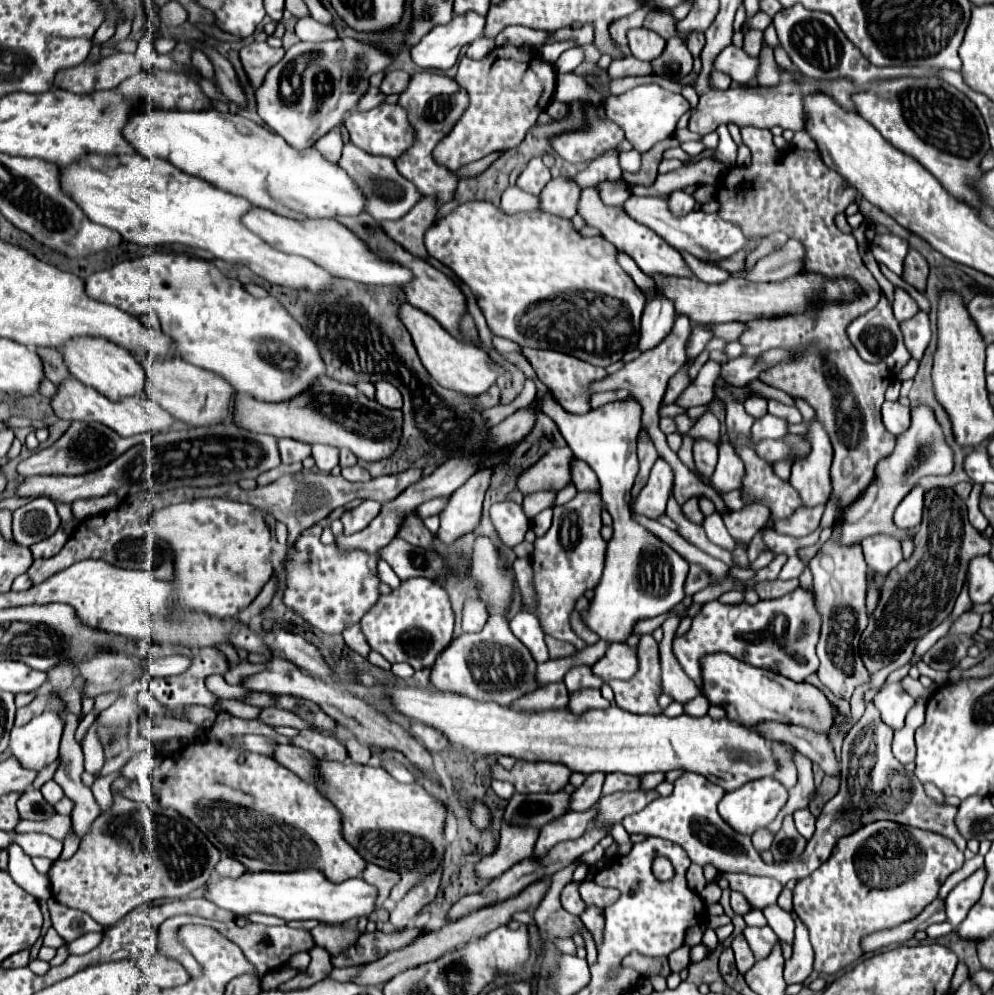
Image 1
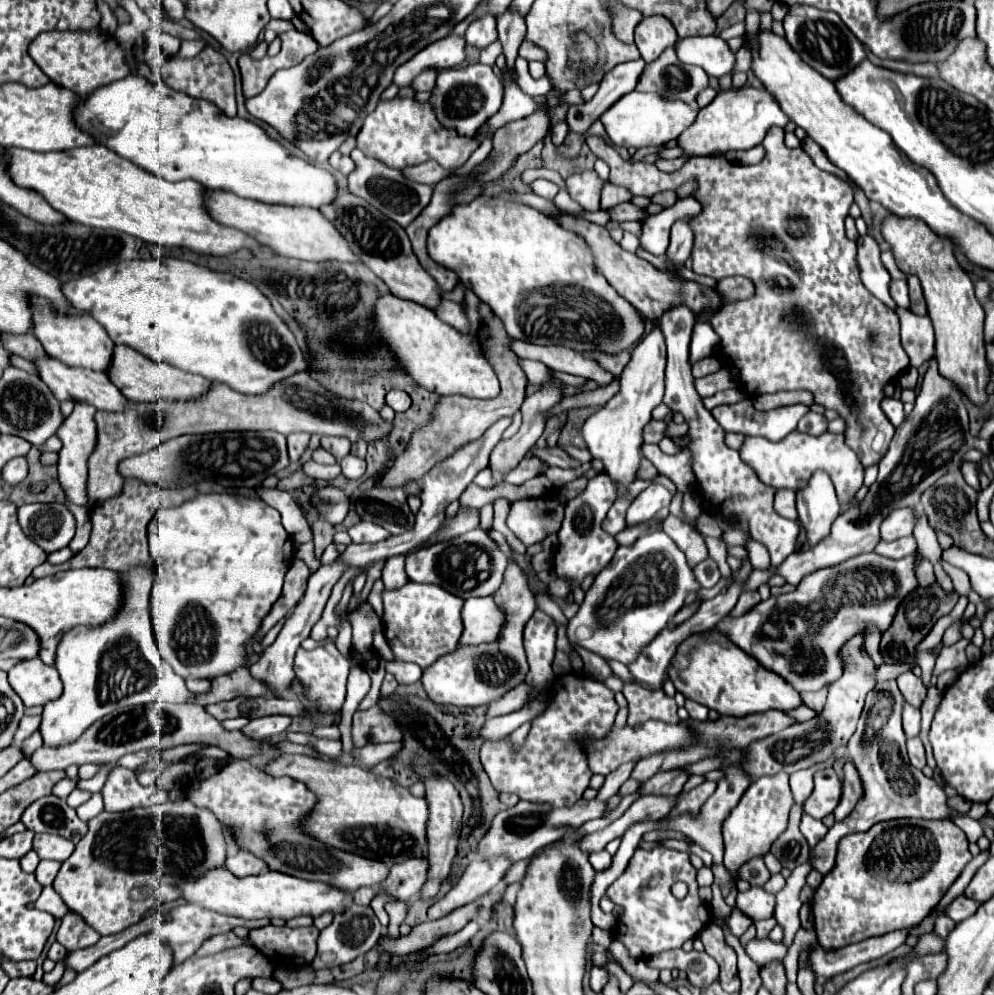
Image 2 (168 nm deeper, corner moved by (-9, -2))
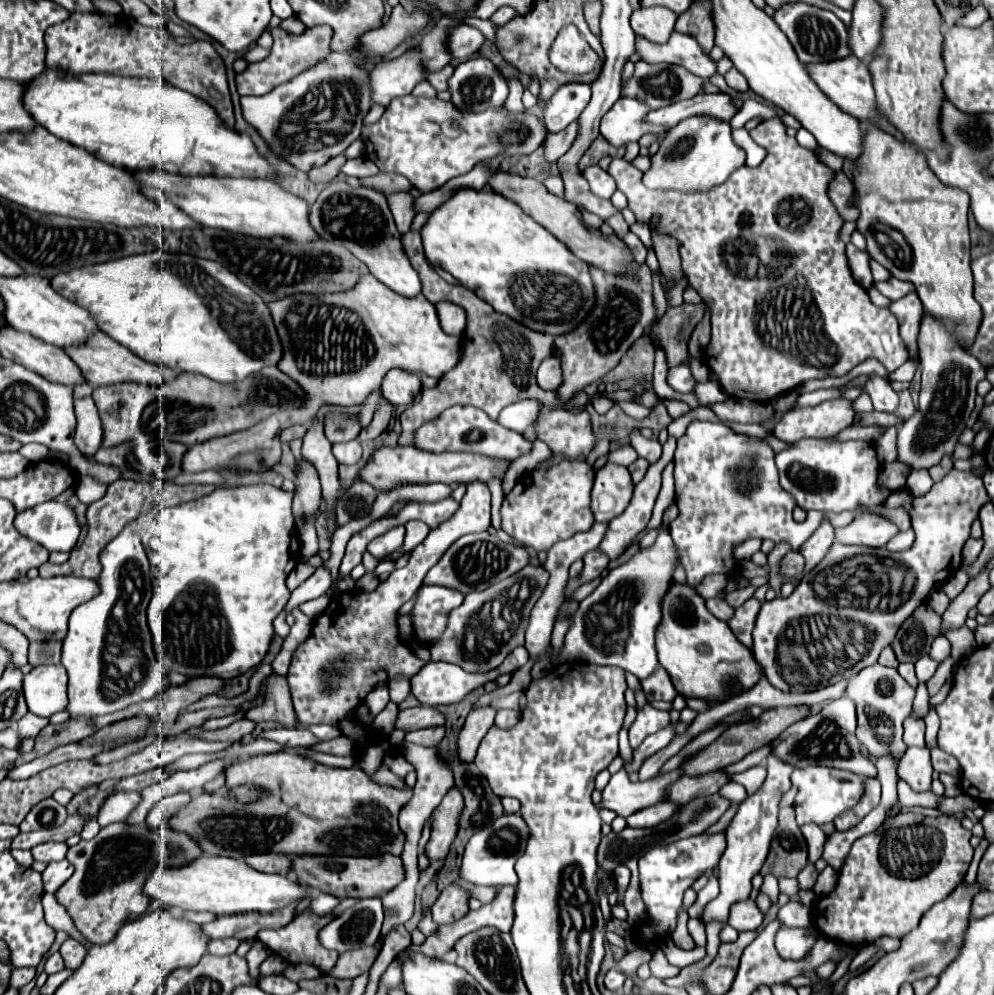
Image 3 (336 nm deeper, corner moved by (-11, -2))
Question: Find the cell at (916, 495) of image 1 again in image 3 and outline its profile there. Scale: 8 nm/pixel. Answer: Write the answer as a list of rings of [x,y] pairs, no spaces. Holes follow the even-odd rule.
[[[864,513],[856,517],[850,525],[836,529],[836,541],[846,545],[866,545],[866,547],[884,547],[900,529],[890,519],[876,513]]]

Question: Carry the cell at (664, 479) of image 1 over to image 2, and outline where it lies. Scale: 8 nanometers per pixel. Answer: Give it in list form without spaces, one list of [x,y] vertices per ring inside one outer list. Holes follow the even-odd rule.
[[[655,484],[650,485],[628,507],[626,525],[636,525],[636,523],[642,523],[642,521],[648,521],[662,507],[668,507],[671,501],[672,495],[666,487]]]

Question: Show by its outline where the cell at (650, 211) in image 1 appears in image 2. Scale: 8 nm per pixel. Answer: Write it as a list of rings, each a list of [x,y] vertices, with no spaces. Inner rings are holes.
[[[630,201],[628,203],[620,203],[616,207],[610,207],[608,209],[608,215],[610,215],[610,221],[642,221],[644,219],[644,213],[640,207],[632,205]]]

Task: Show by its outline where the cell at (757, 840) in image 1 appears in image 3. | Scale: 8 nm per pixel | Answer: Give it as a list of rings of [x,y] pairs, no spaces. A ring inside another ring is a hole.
[[[768,873],[768,875],[764,877],[762,891],[764,891],[766,895],[770,895],[772,903],[776,903],[776,899],[778,899],[778,881],[776,881],[776,875],[774,875],[774,873]]]

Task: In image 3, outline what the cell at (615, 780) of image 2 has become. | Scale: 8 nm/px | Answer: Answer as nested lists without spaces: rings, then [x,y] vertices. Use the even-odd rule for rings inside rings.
[[[672,725],[666,727],[666,729],[662,729],[662,731],[658,731],[658,733],[654,733],[654,735],[650,735],[650,737],[646,737],[646,739],[632,751],[632,759],[624,765],[624,771],[626,771],[628,775],[636,773],[636,771],[640,769],[640,765],[642,765],[650,755],[654,755],[656,751],[664,749],[664,747],[672,741],[672,737],[674,737]]]

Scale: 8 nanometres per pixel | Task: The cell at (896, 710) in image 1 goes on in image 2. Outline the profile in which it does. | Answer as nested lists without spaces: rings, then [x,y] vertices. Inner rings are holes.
[[[904,705],[904,733],[906,737],[918,737],[920,735],[920,711],[912,705]]]

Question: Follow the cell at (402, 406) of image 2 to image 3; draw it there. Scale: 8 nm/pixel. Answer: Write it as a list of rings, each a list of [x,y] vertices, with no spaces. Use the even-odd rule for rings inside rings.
[[[390,371],[382,381],[382,397],[390,401],[396,407],[406,407],[414,401],[414,397],[420,393],[422,383],[420,377],[414,377],[410,373],[402,371]]]

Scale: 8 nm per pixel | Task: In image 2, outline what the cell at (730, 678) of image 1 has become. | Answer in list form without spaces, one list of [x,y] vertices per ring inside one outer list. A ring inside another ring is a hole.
[[[708,629],[684,639],[670,663],[668,677],[674,683],[676,691],[680,691],[686,699],[702,703],[704,707],[714,709],[720,715],[744,717],[768,709],[786,711],[802,703],[798,691],[792,689],[790,683],[786,683],[780,675],[764,669],[752,655],[744,653],[716,629]]]

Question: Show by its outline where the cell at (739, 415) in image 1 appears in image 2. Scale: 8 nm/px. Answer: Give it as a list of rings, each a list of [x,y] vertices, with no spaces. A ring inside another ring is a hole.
[[[792,431],[788,433],[788,437],[784,437],[782,441],[768,441],[764,437],[746,437],[742,449],[740,449],[742,459],[756,469],[758,477],[776,489],[804,489],[804,485],[808,485],[808,477],[812,477],[812,473],[816,471],[824,471],[828,473],[828,477],[832,477],[832,483],[836,487],[838,493],[838,501],[840,505],[846,505],[854,499],[856,491],[862,487],[864,483],[864,465],[860,465],[860,459],[856,457],[856,453],[852,453],[852,449],[848,449],[844,435],[836,435],[836,433],[822,433],[818,437],[800,433],[800,431]]]

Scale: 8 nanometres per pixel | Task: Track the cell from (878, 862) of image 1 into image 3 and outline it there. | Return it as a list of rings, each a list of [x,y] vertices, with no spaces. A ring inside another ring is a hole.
[[[900,813],[888,817],[876,831],[856,839],[840,869],[836,887],[820,897],[812,907],[814,927],[820,935],[848,943],[854,947],[870,945],[880,937],[904,937],[910,933],[922,915],[942,897],[948,897],[964,879],[972,861],[974,849],[970,847],[972,833],[966,831],[956,817],[924,817],[916,813]]]

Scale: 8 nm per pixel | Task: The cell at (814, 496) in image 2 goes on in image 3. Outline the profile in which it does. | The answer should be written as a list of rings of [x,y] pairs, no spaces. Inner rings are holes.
[[[822,519],[820,527],[812,533],[812,537],[800,549],[800,553],[806,557],[806,565],[810,565],[810,569],[816,567],[824,559],[832,543],[834,543],[834,527],[830,525],[828,519]]]

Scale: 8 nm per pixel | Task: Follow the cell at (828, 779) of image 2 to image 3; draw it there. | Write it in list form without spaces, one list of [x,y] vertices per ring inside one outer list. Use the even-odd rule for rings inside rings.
[[[806,767],[806,769],[794,769],[792,773],[792,783],[798,787],[796,795],[796,821],[798,825],[804,823],[816,823],[824,825],[834,821],[842,811],[850,809],[850,805],[858,803],[858,797],[862,795],[862,777],[850,771],[842,769],[830,769],[830,767]]]

